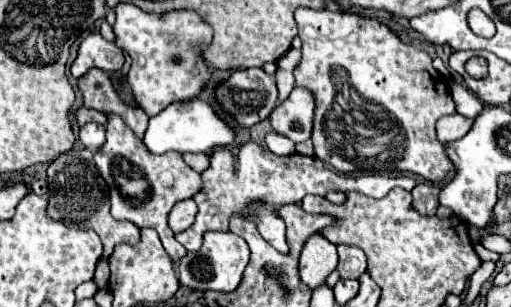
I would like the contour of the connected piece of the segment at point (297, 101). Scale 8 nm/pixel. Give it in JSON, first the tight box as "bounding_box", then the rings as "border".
{"bounding_box":[272,87,314,143],"border":[[[294,87],[288,99],[284,99],[272,113],[272,129],[294,143],[306,141],[312,135],[312,117],[314,117],[314,95],[308,89]]]}

